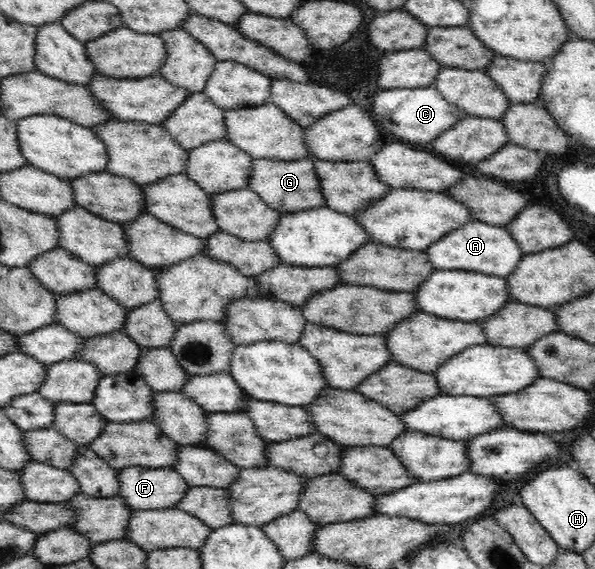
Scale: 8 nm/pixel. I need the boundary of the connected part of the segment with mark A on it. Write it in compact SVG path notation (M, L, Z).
M477 220L447 233L445 237L434 241L424 252L435 270L467 270L499 277L507 277L514 272L525 254L506 227L491 226Z

